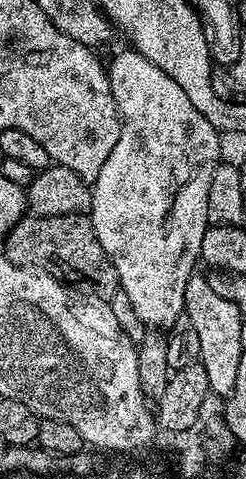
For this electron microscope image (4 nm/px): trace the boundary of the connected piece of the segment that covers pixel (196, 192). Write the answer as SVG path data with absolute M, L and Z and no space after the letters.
M119 52L106 65L109 86L113 90L115 105L119 111L119 137L113 154L105 158L105 166L97 174L91 190L89 219L97 234L97 242L117 270L122 292L129 298L137 318L151 330L170 330L173 322L184 315L185 286L200 263L201 238L209 227L209 182L213 182L213 170L221 163L219 140L221 133L197 114L193 102L161 70L153 66L149 58L139 52Z

